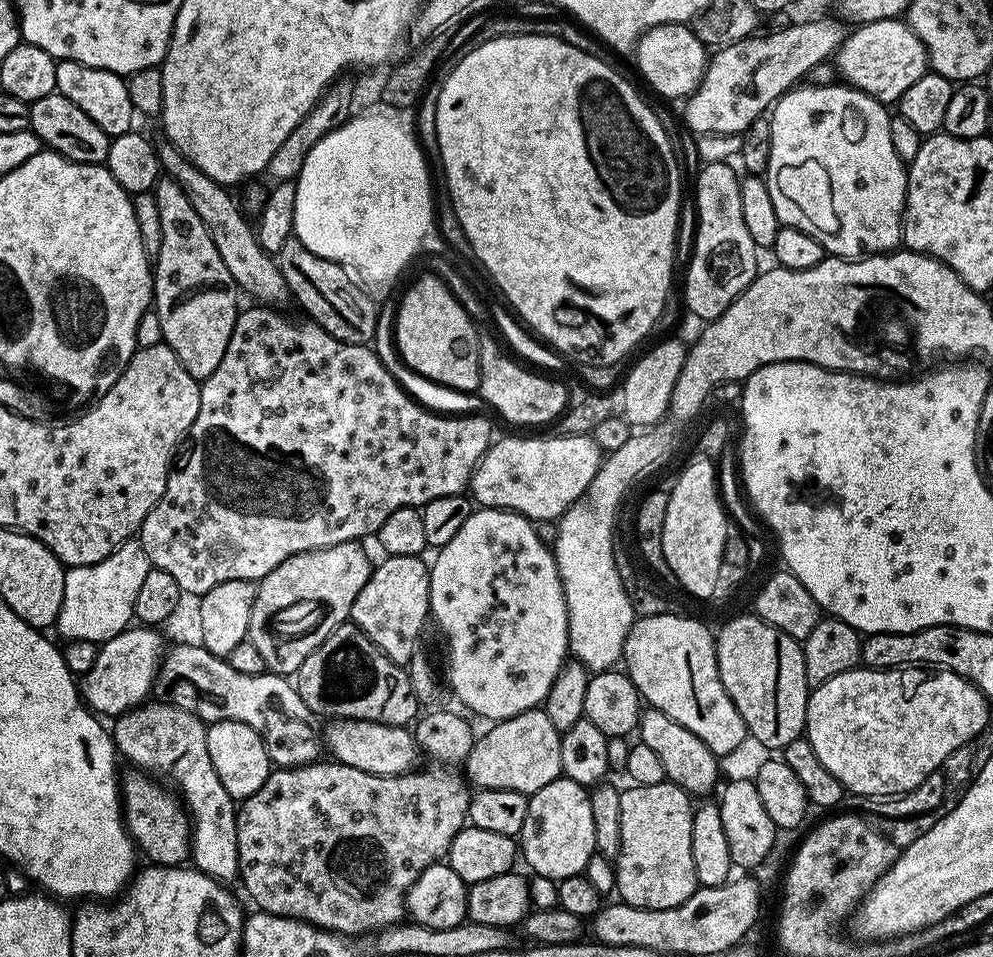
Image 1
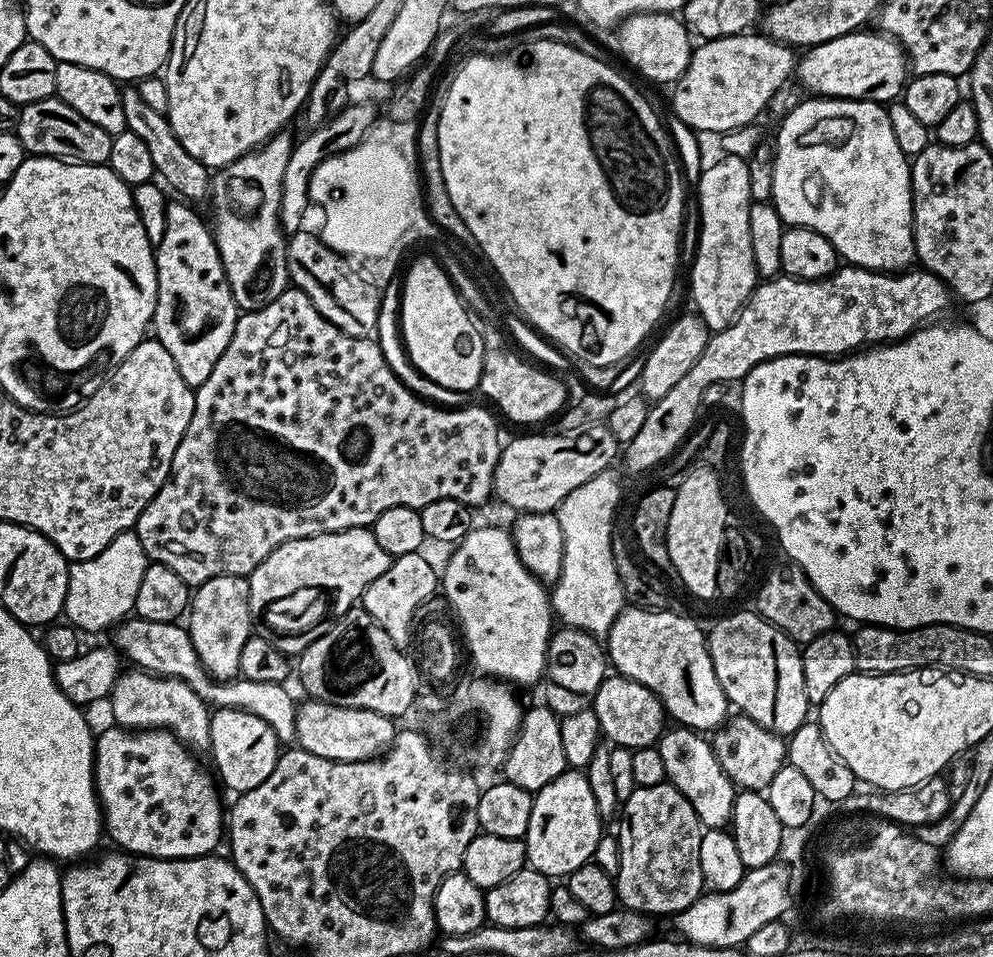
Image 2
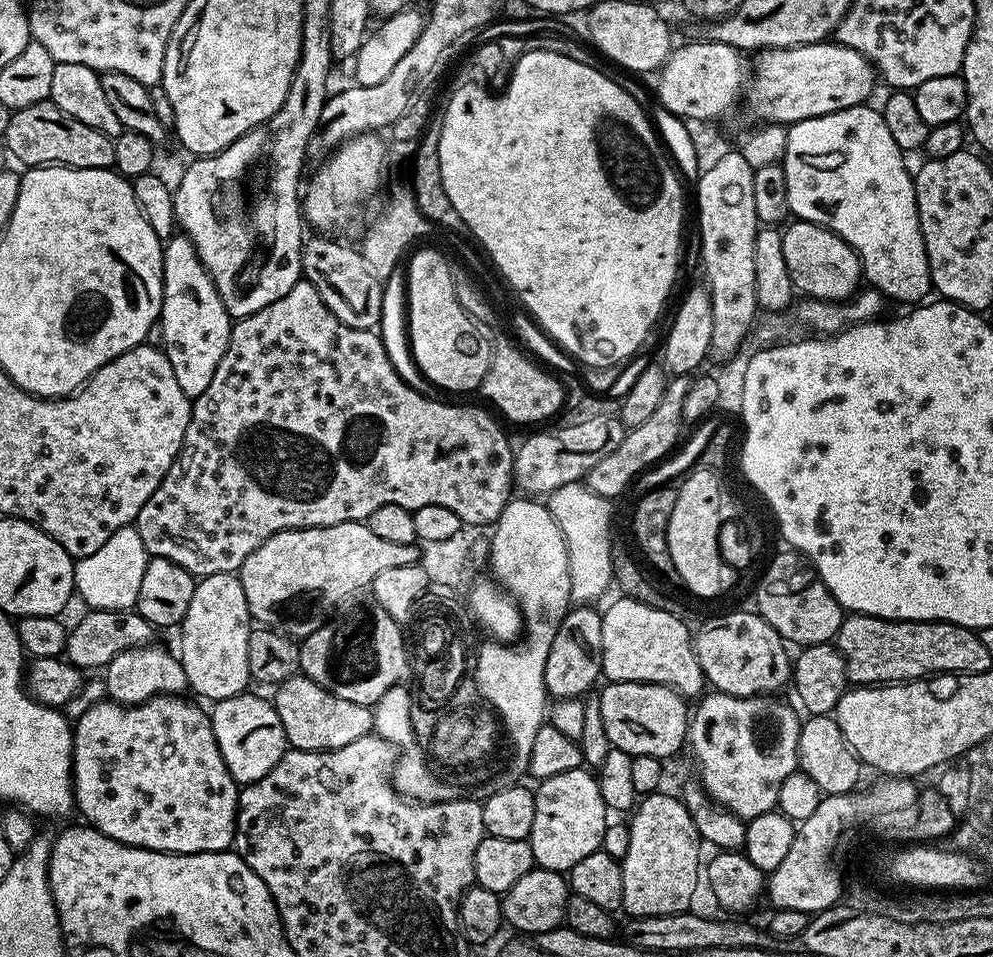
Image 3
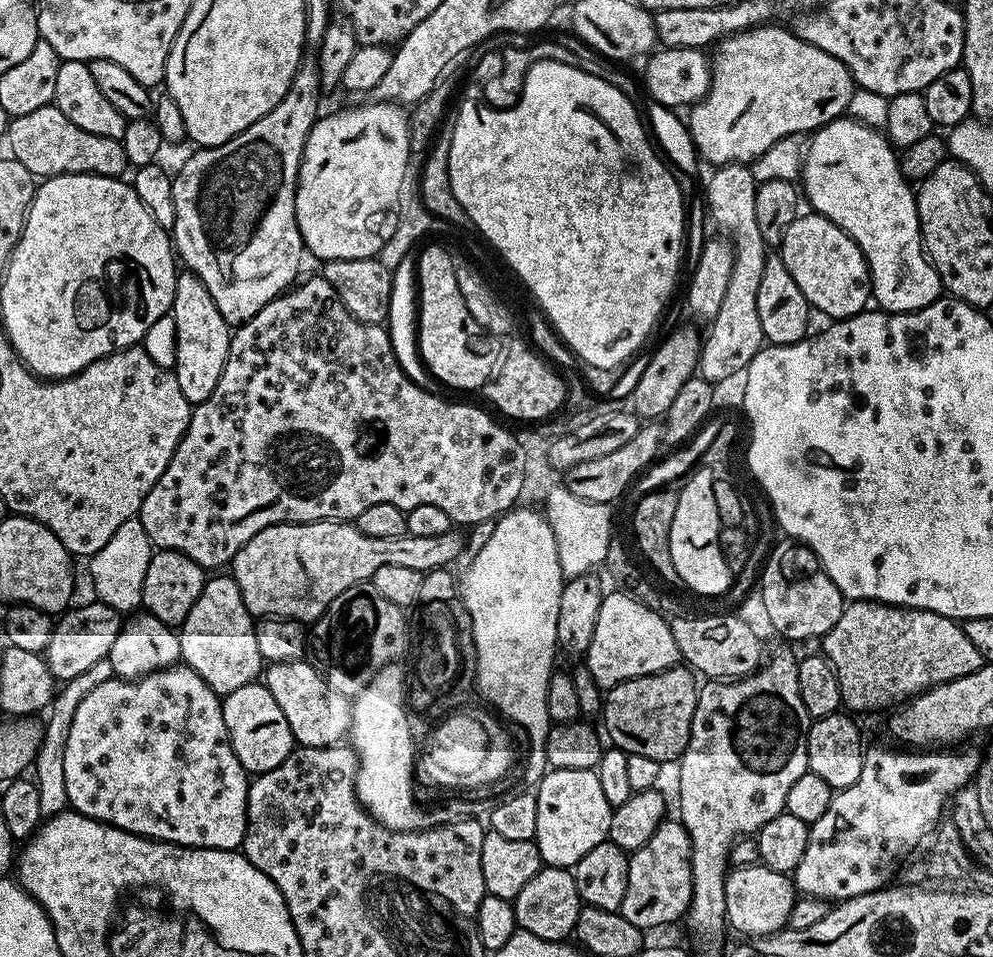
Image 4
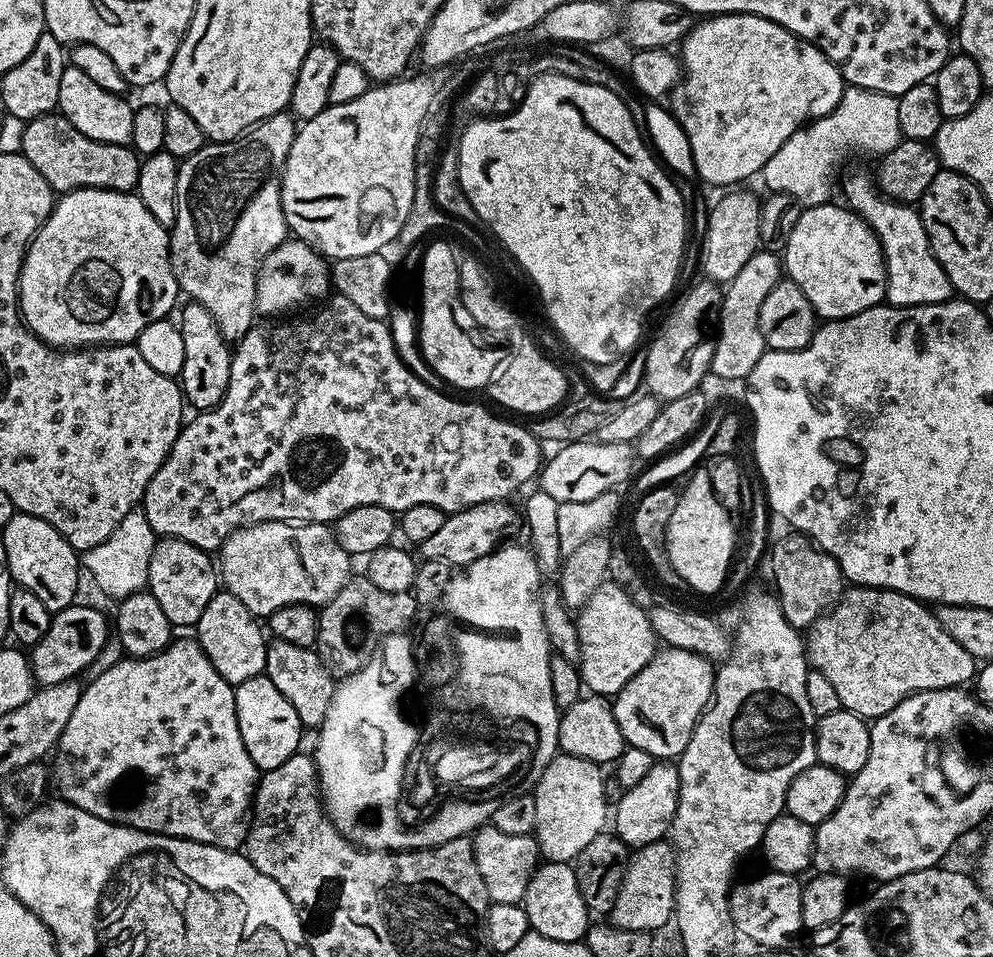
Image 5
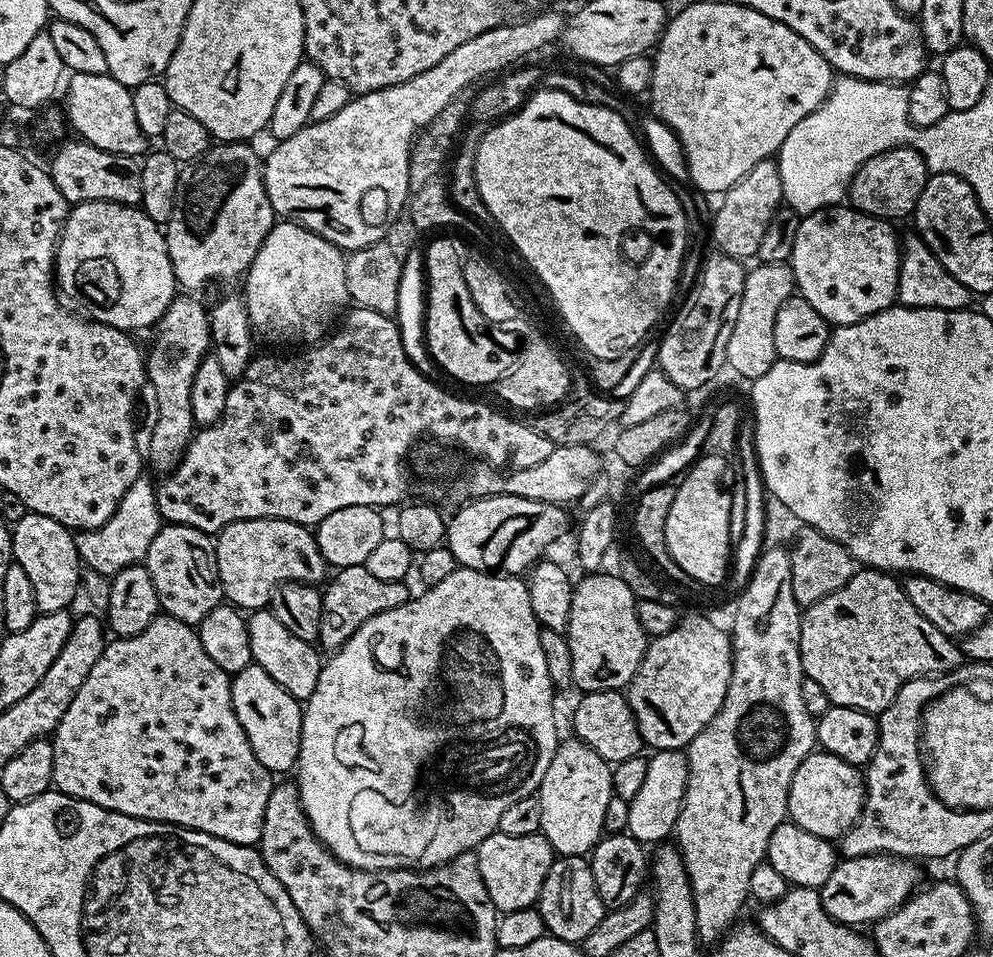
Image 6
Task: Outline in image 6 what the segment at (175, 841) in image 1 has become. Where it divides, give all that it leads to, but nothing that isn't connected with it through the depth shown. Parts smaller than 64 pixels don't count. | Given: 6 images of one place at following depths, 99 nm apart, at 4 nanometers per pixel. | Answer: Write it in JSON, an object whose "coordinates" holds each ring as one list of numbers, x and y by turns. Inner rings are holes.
{"coordinates":[[161,614,154,618,154,622,150,622,150,626,146,626,146,630,142,630,142,634,109,639,104,645,102,658,98,658,98,662,94,662,94,670,90,670,90,675,86,678,86,682,82,682,82,687,78,690,78,694,74,694,74,702,70,702,70,706,66,709,66,714,62,714,62,722,58,722,56,731,51,733,50,739,52,741,52,749,54,750,54,774,52,775,52,782,55,791,65,792,68,796,73,796,86,802,94,802,106,810,132,816,135,820,153,820,154,822,162,822,163,824,177,824,180,828,189,828,190,830,205,832,214,838,222,838,226,842,246,844,249,846,259,845,262,826,266,818,266,802,270,802,270,794,274,787,274,776,273,773,266,770,266,766,262,766,262,762,258,762,254,750,250,750,250,742,238,722,238,714,234,714,234,706,232,705,232,681,229,673,224,672,222,666,218,666,218,662,214,662,214,658,210,658,210,654,206,654,206,646,202,646,199,631,197,631,193,625,182,622,173,616]]}

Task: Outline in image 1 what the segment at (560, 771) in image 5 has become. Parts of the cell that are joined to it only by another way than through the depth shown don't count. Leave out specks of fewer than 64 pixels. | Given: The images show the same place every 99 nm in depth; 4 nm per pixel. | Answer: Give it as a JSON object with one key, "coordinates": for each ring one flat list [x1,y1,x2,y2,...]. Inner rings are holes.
{"coordinates":[[561,778,528,796,526,822,518,837,518,848,523,863,525,860,535,875,557,882,578,876,587,869,590,858,597,855,589,793,585,785]]}

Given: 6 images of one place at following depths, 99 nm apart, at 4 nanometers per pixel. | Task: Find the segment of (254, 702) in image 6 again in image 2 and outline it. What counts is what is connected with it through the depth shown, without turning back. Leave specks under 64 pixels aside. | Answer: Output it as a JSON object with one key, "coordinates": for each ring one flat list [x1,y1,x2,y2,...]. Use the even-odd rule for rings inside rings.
{"coordinates":[[218,708,211,713,210,722,210,757,216,763,215,775,219,783,232,791,232,794,249,792,266,778,270,778,270,770,274,770,276,759,282,751,281,741,277,740,274,730,258,718,258,714,250,714,237,708]]}

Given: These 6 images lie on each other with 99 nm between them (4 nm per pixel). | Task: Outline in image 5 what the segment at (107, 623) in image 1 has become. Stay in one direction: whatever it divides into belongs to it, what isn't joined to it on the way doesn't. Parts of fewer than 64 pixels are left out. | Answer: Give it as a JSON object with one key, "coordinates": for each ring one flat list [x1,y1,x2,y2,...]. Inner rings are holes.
{"coordinates":[[133,510,118,522,118,526,106,538,106,542,98,542,98,546,89,548,82,556,82,568,85,573,92,575,92,580,108,596,113,596,113,601,119,602,130,594,143,592,148,587,148,567,150,566,150,554,154,554,154,546,157,542,156,531,150,526,146,514,142,510]]}

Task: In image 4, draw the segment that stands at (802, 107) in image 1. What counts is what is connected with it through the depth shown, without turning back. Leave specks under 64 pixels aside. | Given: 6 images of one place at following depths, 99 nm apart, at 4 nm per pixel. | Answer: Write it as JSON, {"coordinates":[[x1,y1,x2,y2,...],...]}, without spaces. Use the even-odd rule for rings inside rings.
{"coordinates":[[841,118,831,120,830,123,816,129,815,132,807,137,807,140,806,147,802,152,802,167,799,174,799,179,801,181,804,180,804,186,802,184,803,199,805,201,808,199,812,203,811,211,815,215,830,218,830,222,834,222,842,230,846,230,846,234,850,234,850,238,854,238,854,242,858,242,858,246,868,263,868,273,872,279,872,300,875,303,880,303,877,305,885,312,913,312,914,310,922,310,926,306,933,304,935,300,941,299,942,285,940,275,937,274,936,268,932,265,931,260,928,259,928,253,924,251,924,239,920,236,920,219,916,209,916,193,913,185,904,177,904,171,900,169,897,149,892,147,892,143,890,143,883,131,878,128,872,128,860,120]]}

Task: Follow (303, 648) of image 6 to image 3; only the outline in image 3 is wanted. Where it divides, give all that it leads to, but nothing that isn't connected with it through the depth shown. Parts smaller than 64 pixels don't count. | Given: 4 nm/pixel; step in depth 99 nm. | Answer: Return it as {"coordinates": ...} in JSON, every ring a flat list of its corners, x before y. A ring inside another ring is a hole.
{"coordinates":[[297,674,286,682,275,685,274,703,278,718,286,730,286,738,293,749,301,748,307,752,333,752,335,748,354,742,354,738,369,735,374,728,374,712,369,705,346,702,330,694,310,677]]}

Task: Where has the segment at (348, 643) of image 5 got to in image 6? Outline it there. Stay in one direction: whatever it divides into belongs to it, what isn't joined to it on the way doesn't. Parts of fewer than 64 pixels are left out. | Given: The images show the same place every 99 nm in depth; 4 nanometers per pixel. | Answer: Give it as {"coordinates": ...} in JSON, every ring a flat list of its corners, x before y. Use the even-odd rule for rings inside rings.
{"coordinates":[[363,564,346,566,335,575,332,581,327,581,328,589,325,587,322,592,322,622,318,641,321,649,340,648,354,634,354,630,362,626,362,622,374,618,374,614,402,606,410,599,409,585,405,581,382,582,382,578,374,578,374,574,370,574]]}

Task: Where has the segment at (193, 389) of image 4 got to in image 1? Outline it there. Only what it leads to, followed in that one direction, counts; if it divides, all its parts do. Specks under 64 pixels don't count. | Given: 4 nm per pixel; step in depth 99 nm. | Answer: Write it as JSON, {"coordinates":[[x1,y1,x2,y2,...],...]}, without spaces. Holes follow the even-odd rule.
{"coordinates":[[161,178,154,195,162,218,162,246,154,258,152,282,156,320,164,335,163,343,174,350,188,373,202,382,218,370,218,362,230,346,238,315,238,289,230,270,226,270,226,262,222,262,222,254,218,254,218,246,214,246,214,238,210,238,210,230,202,226,202,218,190,206,186,190,178,182]]}

